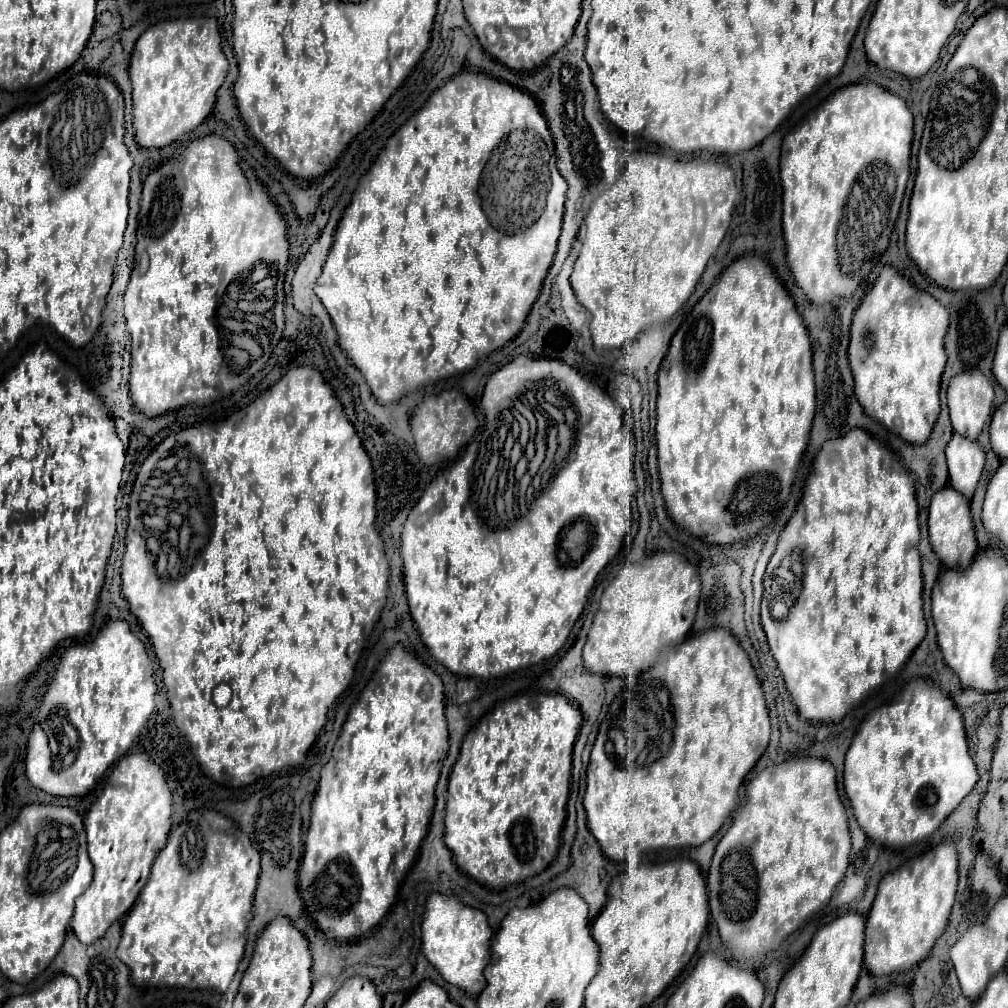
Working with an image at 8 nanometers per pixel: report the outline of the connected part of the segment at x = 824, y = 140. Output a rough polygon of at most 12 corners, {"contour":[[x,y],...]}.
{"contour":[[876,84],[784,138],[786,264],[810,304],[886,252],[912,112]]}

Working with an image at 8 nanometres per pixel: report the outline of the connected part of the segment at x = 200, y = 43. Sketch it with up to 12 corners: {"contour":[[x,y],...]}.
{"contour":[[216,22],[148,28],[130,60],[138,148],[212,112],[228,70]]}

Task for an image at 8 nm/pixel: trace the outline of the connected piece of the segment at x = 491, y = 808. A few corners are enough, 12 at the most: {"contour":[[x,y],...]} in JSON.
{"contour":[[498,704],[452,768],[444,842],[502,890],[558,854],[582,712]]}

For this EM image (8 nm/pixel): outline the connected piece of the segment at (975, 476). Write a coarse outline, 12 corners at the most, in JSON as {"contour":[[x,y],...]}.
{"contour":[[978,442],[946,446],[950,486],[970,500],[984,470]]}

